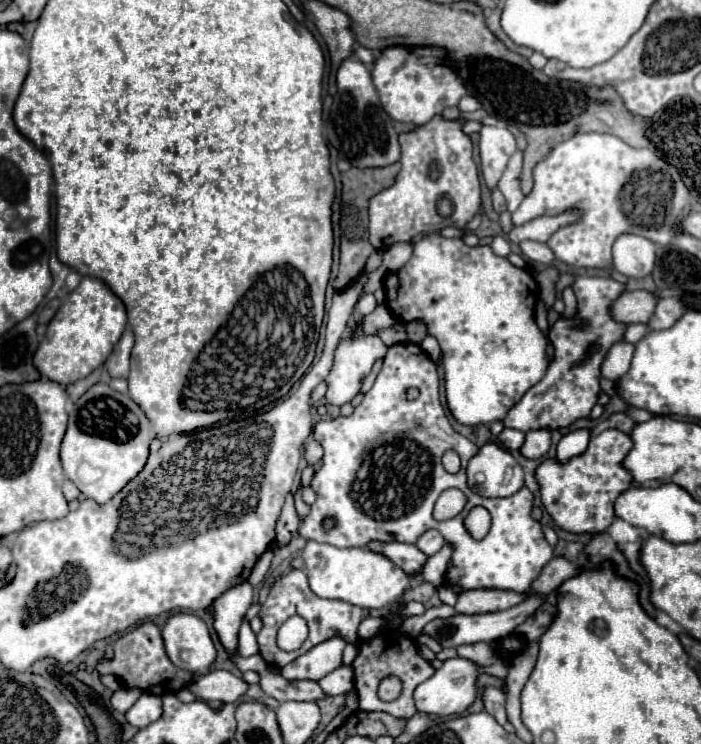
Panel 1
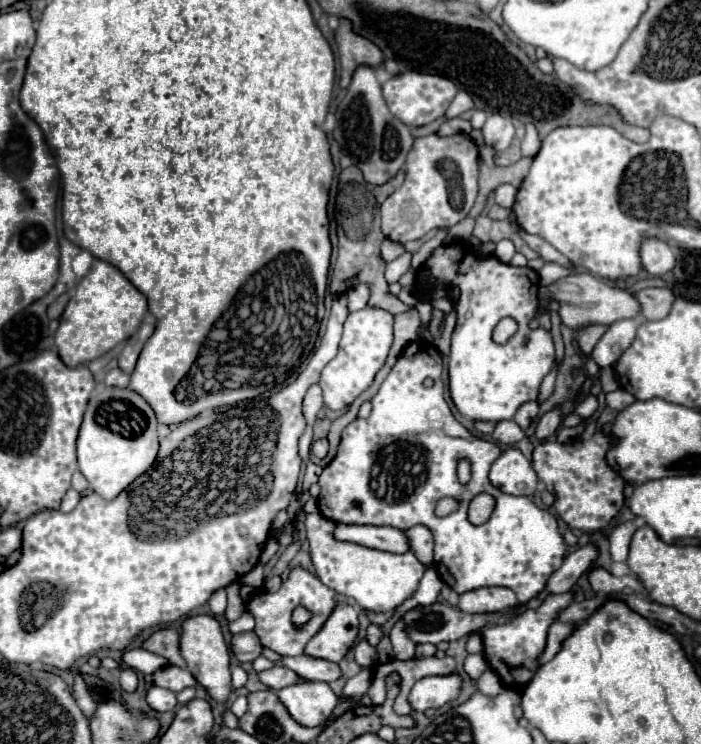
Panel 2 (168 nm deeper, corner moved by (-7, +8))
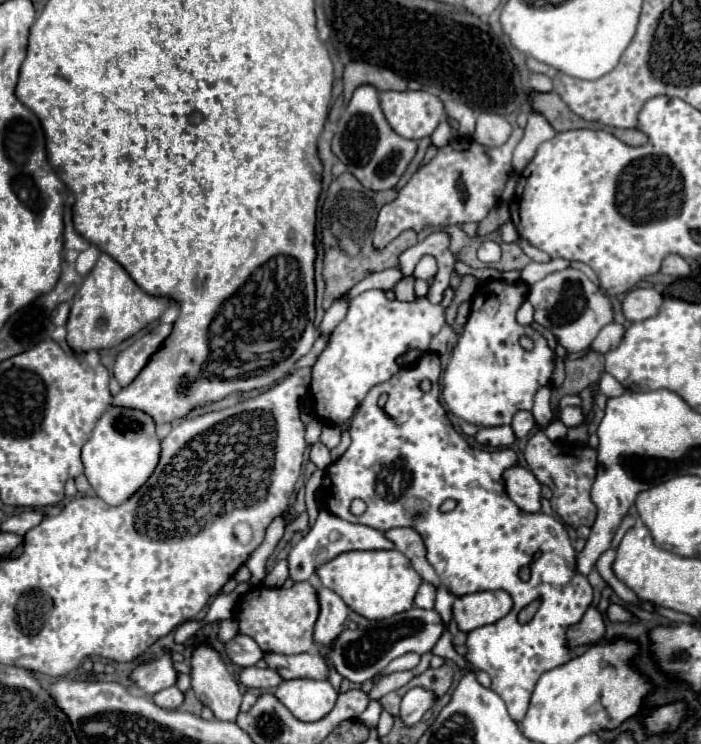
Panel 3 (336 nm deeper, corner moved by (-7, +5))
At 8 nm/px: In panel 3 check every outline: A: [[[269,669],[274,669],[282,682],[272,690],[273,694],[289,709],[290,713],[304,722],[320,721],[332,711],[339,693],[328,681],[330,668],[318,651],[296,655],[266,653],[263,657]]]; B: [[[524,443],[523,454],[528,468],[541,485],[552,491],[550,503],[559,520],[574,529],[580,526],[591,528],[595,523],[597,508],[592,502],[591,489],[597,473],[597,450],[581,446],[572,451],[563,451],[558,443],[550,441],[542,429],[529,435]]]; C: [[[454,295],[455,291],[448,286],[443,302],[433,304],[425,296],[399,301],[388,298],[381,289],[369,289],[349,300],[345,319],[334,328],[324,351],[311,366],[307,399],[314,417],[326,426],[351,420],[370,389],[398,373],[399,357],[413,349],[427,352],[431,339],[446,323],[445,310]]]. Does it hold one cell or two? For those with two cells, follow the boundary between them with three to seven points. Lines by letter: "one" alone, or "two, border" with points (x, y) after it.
A: two, border (327, 679), (301, 677), (282, 680)
B: one
C: one

